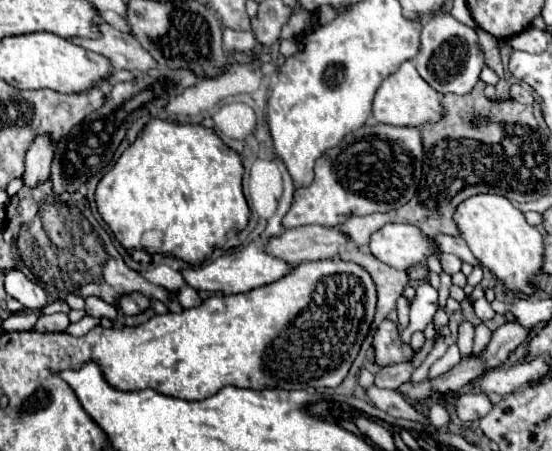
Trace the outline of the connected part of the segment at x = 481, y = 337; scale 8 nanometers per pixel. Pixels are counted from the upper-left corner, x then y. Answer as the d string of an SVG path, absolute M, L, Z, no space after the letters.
M481 323L475 327L475 345L473 345L473 353L479 353L485 349L487 341L491 339L491 331Z

